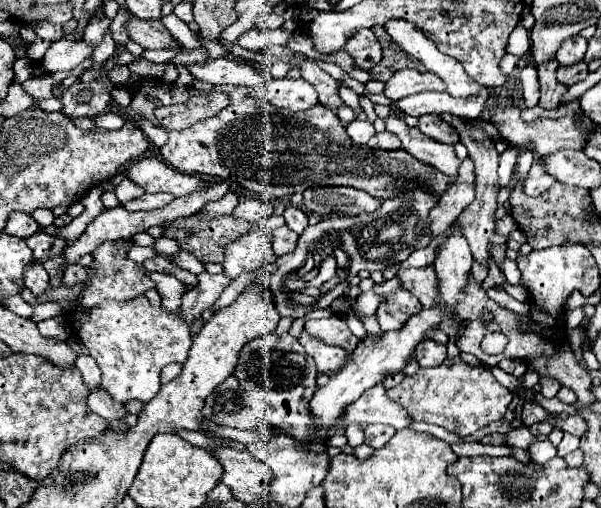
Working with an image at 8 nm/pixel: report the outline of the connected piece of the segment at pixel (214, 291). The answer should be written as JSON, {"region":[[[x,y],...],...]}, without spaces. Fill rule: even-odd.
{"region":[[[199,273],[197,275],[199,285],[191,291],[187,291],[183,295],[183,303],[181,303],[181,313],[187,325],[191,325],[195,319],[201,317],[201,313],[205,309],[209,309],[217,297],[221,295],[221,291],[229,285],[229,277],[221,275],[211,275],[211,273]]]}

